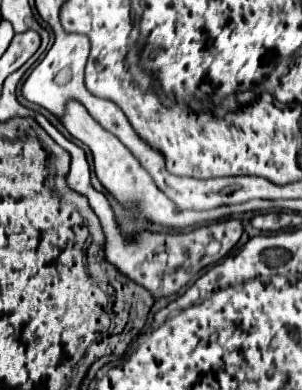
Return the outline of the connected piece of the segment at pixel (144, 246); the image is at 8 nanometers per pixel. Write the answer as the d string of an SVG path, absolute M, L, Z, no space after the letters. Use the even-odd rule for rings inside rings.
M20 103L20 117L34 117L42 129L62 147L70 153L72 157L72 165L70 165L70 173L68 173L68 185L86 195L92 209L96 211L96 215L100 217L102 221L102 227L104 227L104 233L106 233L106 257L110 263L114 263L126 277L130 277L132 281L140 283L142 287L146 287L156 299L160 297L166 297L170 293L176 293L180 291L190 279L194 279L194 275L198 271L202 271L204 267L220 261L236 243L238 239L242 237L244 233L244 225L240 219L226 219L226 221L218 221L218 223L210 223L210 225L204 225L204 227L196 227L188 233L154 233L154 231L138 231L134 237L126 239L116 223L116 217L114 217L114 209L108 201L108 197L104 193L98 193L92 189L90 185L90 165L86 161L86 153L82 147L74 145L70 139L66 139L42 113L38 111L32 111L28 107L24 107ZM214 245L218 245L218 251L214 253Z

